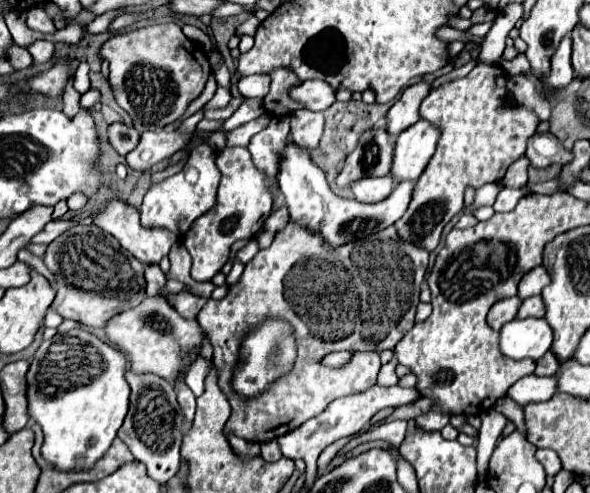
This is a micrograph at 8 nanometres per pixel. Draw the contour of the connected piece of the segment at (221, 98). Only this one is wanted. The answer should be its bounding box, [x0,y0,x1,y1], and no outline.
[203,88,233,112]

